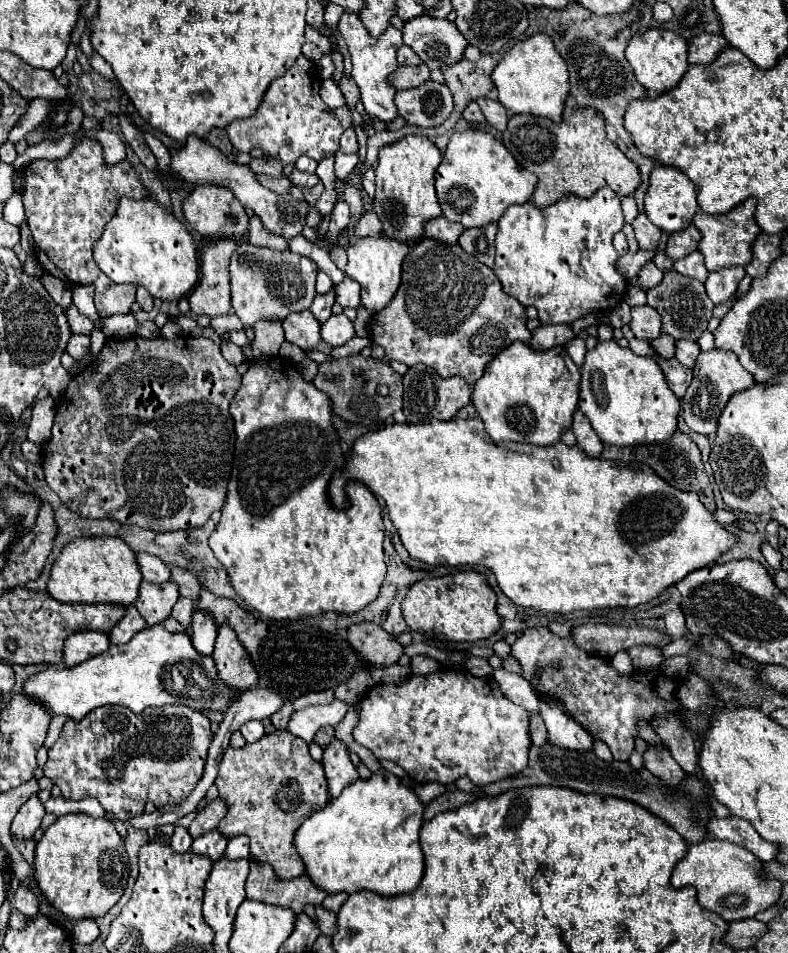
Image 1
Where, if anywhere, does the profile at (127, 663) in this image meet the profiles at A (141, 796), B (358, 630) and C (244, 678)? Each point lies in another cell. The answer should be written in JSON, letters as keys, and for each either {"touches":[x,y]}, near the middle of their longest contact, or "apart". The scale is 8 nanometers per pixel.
{"A":{"touches":[134,711]},"B":"apart","C":{"touches":[222,679]}}

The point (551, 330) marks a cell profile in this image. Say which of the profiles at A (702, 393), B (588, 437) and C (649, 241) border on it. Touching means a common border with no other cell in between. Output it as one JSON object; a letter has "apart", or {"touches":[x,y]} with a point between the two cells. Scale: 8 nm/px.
{"A":"apart","B":"apart","C":"apart"}

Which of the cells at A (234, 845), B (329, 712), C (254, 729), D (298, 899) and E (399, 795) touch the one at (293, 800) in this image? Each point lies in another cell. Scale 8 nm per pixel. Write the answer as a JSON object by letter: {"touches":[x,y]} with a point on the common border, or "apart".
{"A":{"touches":[248,839]},"B":{"touches":[296,735]},"C":{"touches":[258,740]},"D":{"touches":[274,870]},"E":{"touches":[295,833]}}

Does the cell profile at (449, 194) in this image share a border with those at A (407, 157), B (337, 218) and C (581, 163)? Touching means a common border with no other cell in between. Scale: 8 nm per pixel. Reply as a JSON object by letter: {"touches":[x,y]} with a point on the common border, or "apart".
{"A":{"touches":[435,189]},"B":"apart","C":{"touches":[521,165]}}

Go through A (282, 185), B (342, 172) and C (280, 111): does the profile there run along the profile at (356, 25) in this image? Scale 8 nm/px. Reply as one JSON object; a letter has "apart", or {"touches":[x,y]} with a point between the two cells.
{"A":"apart","B":"apart","C":"apart"}

